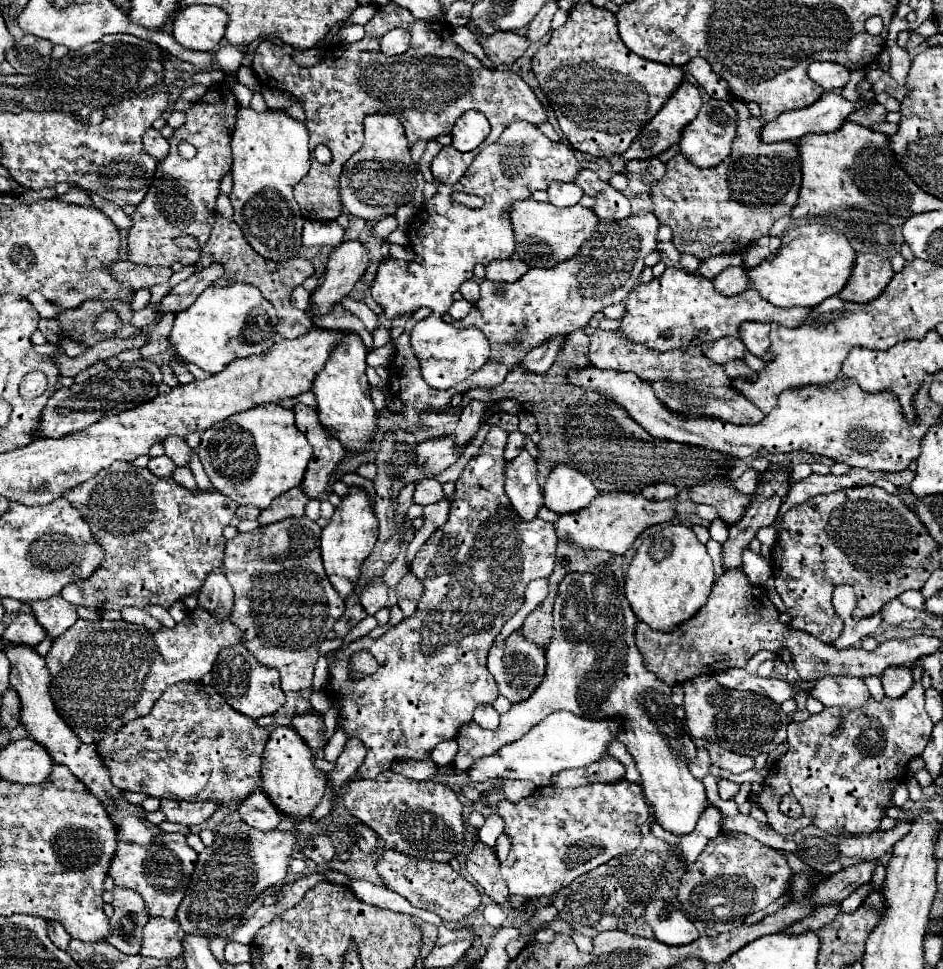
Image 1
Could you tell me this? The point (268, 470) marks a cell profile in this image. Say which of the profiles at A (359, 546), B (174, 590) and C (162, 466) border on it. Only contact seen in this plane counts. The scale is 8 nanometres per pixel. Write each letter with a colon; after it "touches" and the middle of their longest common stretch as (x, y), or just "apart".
A: apart
B: touches (228, 497)
C: apart

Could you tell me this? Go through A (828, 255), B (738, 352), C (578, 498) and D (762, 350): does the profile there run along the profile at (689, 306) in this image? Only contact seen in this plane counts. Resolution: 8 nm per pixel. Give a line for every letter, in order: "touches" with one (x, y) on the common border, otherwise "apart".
A: touches (777, 305)
B: touches (718, 338)
C: apart
D: touches (751, 321)

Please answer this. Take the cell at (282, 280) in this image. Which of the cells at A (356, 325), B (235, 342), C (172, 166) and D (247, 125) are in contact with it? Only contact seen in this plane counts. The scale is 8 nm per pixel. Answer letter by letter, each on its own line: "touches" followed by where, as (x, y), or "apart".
A: touches (311, 319)
B: touches (260, 293)
C: touches (210, 231)
D: touches (256, 251)

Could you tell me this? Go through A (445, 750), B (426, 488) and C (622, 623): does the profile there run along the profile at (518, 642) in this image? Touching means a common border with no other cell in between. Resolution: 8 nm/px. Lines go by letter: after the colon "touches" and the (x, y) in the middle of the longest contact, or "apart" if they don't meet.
A: apart
B: apart
C: touches (540, 682)

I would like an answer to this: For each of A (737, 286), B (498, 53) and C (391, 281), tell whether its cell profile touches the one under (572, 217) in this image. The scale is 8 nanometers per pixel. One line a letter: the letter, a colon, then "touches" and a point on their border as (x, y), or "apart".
A: apart
B: apart
C: touches (511, 221)

